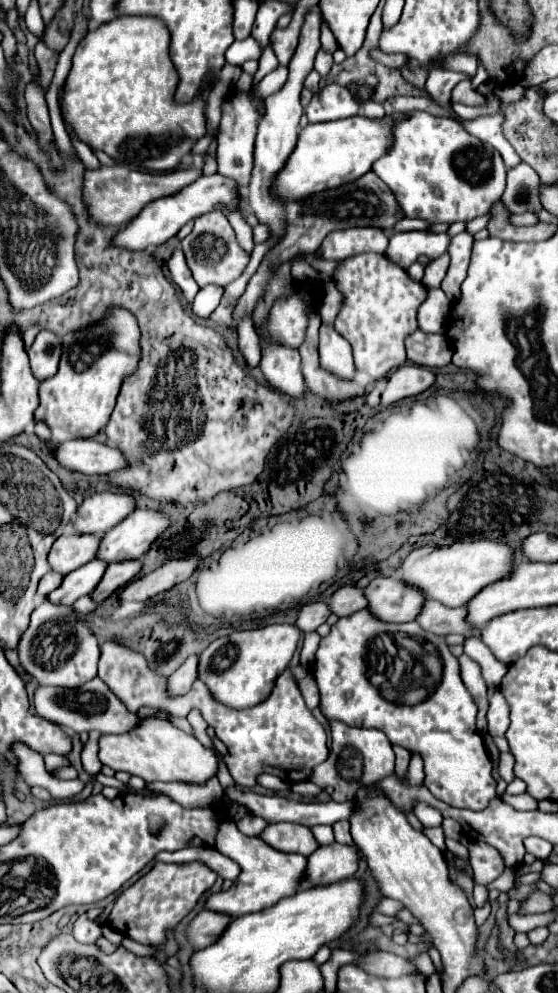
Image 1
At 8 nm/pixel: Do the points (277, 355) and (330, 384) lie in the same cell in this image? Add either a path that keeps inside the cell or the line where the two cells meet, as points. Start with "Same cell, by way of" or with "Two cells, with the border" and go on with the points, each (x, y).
Two cells, with the border (298, 349), (301, 361), (301, 372), (303, 373), (303, 378), (307, 390)

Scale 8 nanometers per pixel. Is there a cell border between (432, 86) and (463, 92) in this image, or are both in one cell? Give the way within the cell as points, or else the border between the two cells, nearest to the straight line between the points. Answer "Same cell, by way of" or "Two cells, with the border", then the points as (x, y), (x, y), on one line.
Two cells, with the border (452, 103), (450, 99), (452, 96), (453, 88), (461, 80), (471, 78)

